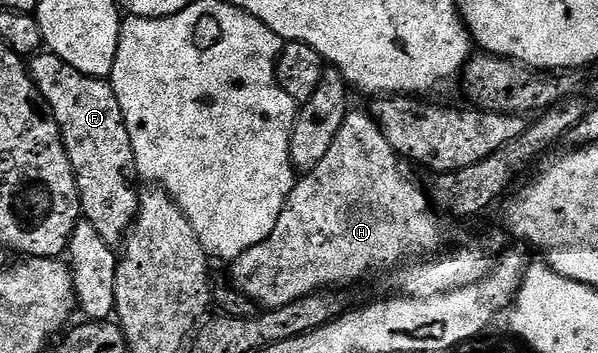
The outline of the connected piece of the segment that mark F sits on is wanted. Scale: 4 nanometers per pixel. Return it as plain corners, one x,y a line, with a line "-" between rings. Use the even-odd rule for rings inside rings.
41,50
31,57
30,75
58,122
60,141
64,143
64,149
74,170
83,219
88,220
90,225
98,230
98,235
106,243
113,246
123,245
139,213
141,193
138,187
136,188
138,173
134,146
130,146
130,130
126,130
126,118
122,118
122,106
118,106
118,98
111,83
99,76
87,76
74,70
74,66
62,62
62,58
47,50

